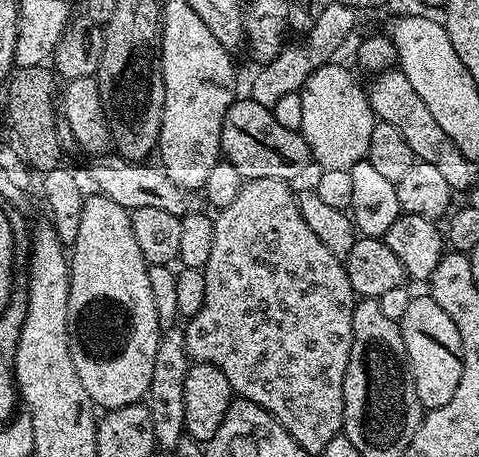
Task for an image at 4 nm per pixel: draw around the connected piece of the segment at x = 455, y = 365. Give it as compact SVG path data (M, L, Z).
M429 295L411 296L408 307L404 311L401 322L402 338L406 363L416 387L416 395L420 399L423 410L444 407L448 399L460 384L462 370L462 344L460 331L456 331L456 323L448 319L448 311L440 308L440 303L433 301Z

